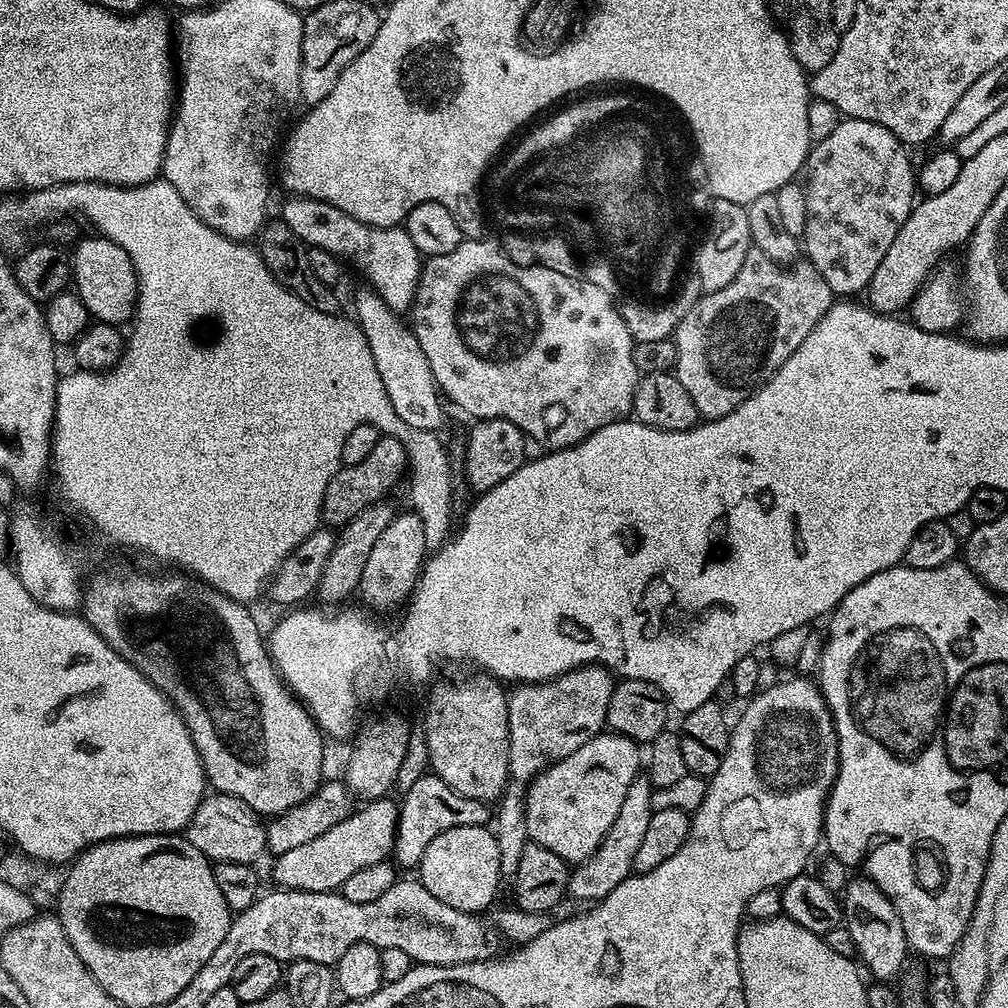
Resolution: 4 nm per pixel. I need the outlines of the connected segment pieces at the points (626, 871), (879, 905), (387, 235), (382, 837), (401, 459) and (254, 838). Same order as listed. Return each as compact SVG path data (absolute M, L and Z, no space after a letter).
M644 774L637 776L630 790L626 790L626 798L622 798L622 810L618 810L614 826L610 826L606 838L602 838L595 854L571 869L568 878L568 896L571 899L599 902L606 894L610 894L610 890L614 890L614 886L618 886L627 876L633 875L634 858L638 854L643 836L646 835L646 829L650 827L653 791L652 781Z
M859 879L850 881L842 893L842 924L850 930L855 955L866 972L868 967L867 975L872 975L871 979L876 982L892 982L896 975L899 977L905 971L904 959L910 956L908 939L902 930L902 918L898 918L898 910L894 910L890 898L878 890L873 880Z
M295 194L287 197L288 201L284 204L284 209L278 212L279 219L284 221L294 234L308 248L321 248L330 254L339 256L341 261L353 264L362 275L365 276L367 287L373 292L377 292L390 306L390 310L401 314L407 313L411 309L416 299L416 287L420 281L420 270L422 267L422 257L414 242L410 242L410 234L402 226L395 228L375 228L369 224L363 224L354 219L350 214L338 210L338 206L330 206L324 200L315 200L309 196L297 196Z
M381 798L369 800L360 807L338 822L338 826L330 826L326 834L276 856L272 876L280 883L277 885L294 892L335 892L343 889L350 874L366 870L366 866L385 863L392 856L392 847L396 841L396 827L400 817L397 801Z
M384 434L381 435L380 441L378 442L378 446L374 446L374 451L368 455L362 462L358 462L357 464L350 464L344 467L341 467L340 471L334 474L334 478L330 478L330 486L326 486L326 498L322 502L322 520L325 525L328 526L343 526L352 521L356 516L358 516L366 506L370 506L371 504L379 504L385 498L388 498L388 495L392 492L392 487L395 486L396 483L399 482L400 479L405 479L406 473L410 468L410 452L409 449L405 448L403 439L399 435L396 434Z
M212 792L205 795L185 828L184 837L213 863L226 861L252 864L267 849L267 829L259 815L240 798L224 793Z

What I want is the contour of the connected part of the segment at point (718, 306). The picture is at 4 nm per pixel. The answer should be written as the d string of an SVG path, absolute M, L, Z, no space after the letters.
M752 247L746 254L742 270L734 274L734 282L730 282L730 286L722 286L722 290L703 293L699 302L682 318L674 333L674 374L678 382L686 386L690 398L694 398L694 406L698 406L701 417L704 420L717 420L742 406L742 402L750 398L757 388L761 388L778 371L782 362L786 362L790 354L794 354L794 350L798 350L798 346L806 342L806 334L810 334L810 330L818 326L833 303L834 294L830 286L826 286L826 278L818 274L813 264L776 264L766 258L762 250Z

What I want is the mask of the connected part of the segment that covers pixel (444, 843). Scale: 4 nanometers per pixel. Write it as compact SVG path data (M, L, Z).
M475 824L438 833L434 842L426 846L426 854L422 854L418 879L438 902L446 902L446 906L454 906L454 910L480 914L483 908L491 909L492 899L502 884L498 842L493 829Z

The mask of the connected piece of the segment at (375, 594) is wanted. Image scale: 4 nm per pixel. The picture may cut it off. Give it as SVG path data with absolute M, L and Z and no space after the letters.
M411 510L401 511L390 522L390 526L382 530L378 542L374 542L370 549L370 558L362 569L358 596L369 604L369 609L392 608L400 603L403 605L412 595L412 589L416 586L416 579L420 576L429 552L426 530L422 530L420 519Z

